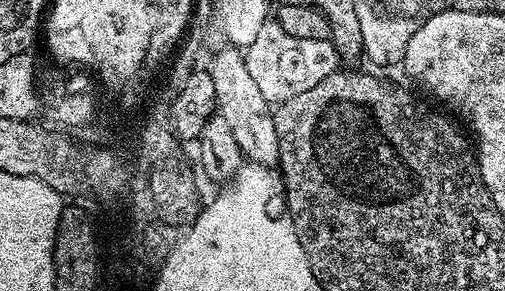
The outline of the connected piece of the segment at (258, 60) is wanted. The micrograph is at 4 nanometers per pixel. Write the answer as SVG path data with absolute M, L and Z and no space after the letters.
M275 19L264 22L254 41L243 50L246 71L250 73L254 84L262 91L265 99L271 103L279 103L299 95L309 87L322 83L326 75L337 72L338 54L331 40L296 39L294 35L286 35Z

